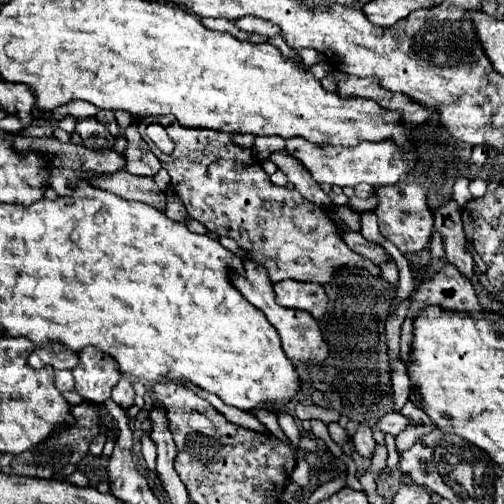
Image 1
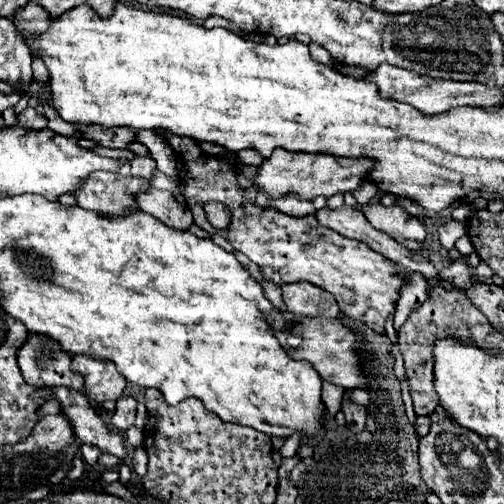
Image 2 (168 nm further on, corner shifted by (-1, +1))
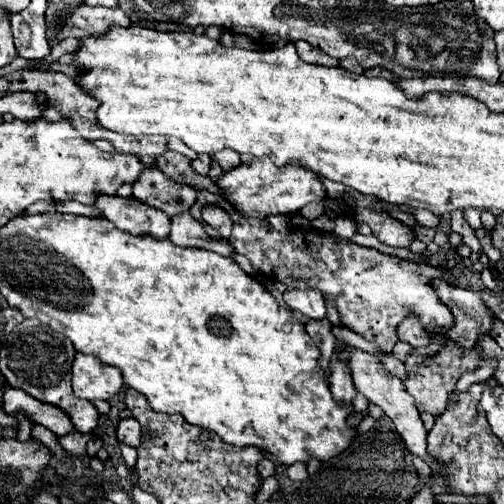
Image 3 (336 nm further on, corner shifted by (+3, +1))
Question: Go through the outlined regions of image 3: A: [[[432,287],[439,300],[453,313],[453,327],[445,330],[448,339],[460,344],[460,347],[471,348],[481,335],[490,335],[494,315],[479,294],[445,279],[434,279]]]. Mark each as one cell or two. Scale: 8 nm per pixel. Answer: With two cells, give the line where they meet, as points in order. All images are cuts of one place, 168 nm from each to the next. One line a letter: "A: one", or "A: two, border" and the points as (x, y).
A: one

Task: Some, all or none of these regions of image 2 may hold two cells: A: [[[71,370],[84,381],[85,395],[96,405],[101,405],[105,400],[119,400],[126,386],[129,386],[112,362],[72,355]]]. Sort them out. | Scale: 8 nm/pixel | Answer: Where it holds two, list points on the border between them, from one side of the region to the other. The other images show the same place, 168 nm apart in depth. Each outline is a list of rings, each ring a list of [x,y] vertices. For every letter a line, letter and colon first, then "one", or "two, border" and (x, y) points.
A: one

